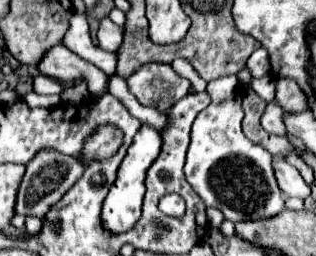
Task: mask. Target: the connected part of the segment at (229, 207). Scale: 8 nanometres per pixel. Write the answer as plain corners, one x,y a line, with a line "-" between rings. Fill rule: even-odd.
236,75
220,77
208,83
212,103
198,113
192,123
190,147
184,173
192,189
202,197
206,207
216,207
228,221
274,217
284,209
282,191
276,185
272,171
272,155
252,143
242,133
242,89

